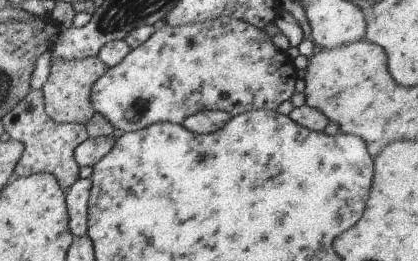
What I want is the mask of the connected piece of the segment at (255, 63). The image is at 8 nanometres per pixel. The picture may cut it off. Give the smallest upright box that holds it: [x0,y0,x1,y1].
[89,16,296,133]

